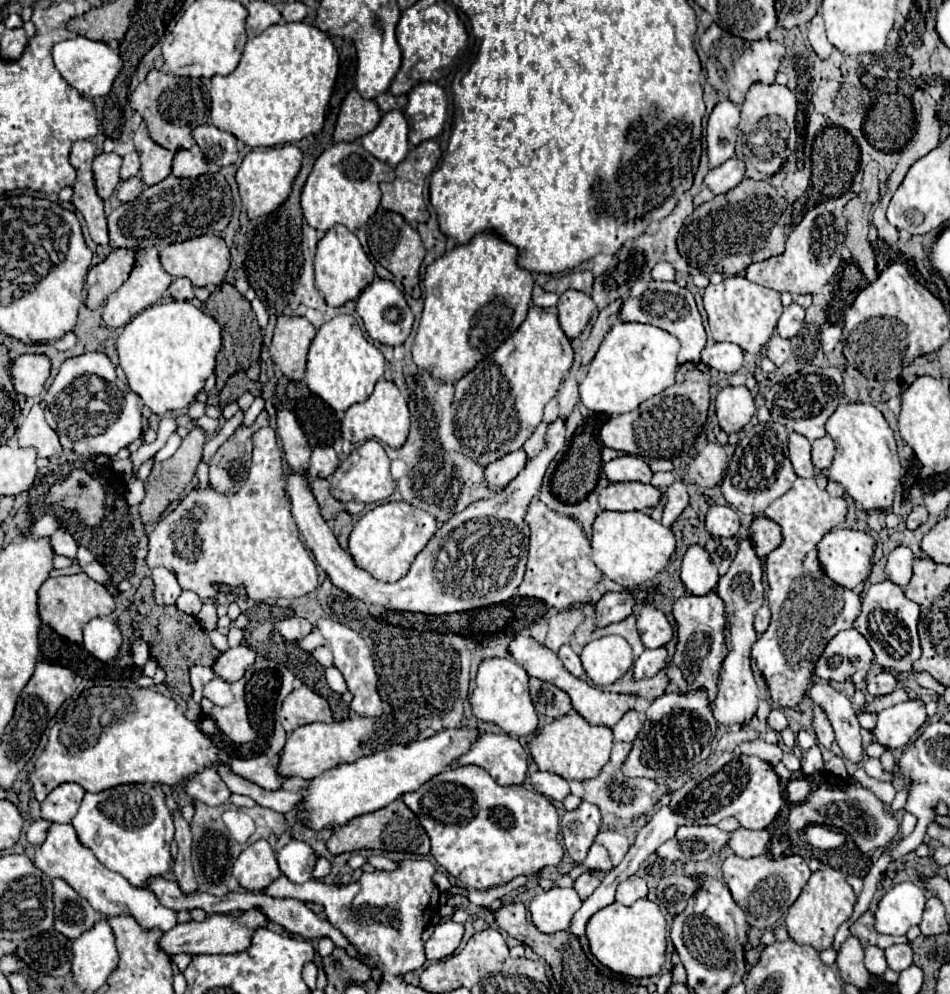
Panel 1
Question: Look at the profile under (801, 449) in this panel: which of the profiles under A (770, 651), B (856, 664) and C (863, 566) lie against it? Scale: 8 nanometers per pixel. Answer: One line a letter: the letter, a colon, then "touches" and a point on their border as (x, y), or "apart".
A: touches (806, 477)
B: apart
C: apart

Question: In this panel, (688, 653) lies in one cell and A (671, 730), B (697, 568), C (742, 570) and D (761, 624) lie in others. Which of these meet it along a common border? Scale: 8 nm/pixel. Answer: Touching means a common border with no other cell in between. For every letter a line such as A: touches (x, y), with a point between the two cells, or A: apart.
A: touches (695, 690)
B: touches (700, 595)
C: touches (725, 643)
D: apart

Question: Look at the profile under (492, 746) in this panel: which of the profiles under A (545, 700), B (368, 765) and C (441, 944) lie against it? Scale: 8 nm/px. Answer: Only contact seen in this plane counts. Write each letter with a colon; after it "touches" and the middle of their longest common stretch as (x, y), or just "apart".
A: apart
B: touches (467, 750)
C: apart

